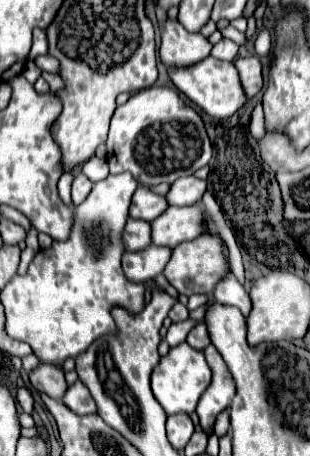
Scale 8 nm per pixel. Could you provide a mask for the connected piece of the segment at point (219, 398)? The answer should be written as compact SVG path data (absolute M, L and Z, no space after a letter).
M212 344L206 346L202 352L206 356L206 362L210 364L210 370L212 370L212 382L210 382L208 390L202 394L196 414L200 418L200 426L202 426L204 434L210 436L214 432L216 416L220 412L228 410L230 400L236 394L236 382L234 382L230 370L226 368L222 356L218 354L218 350Z

